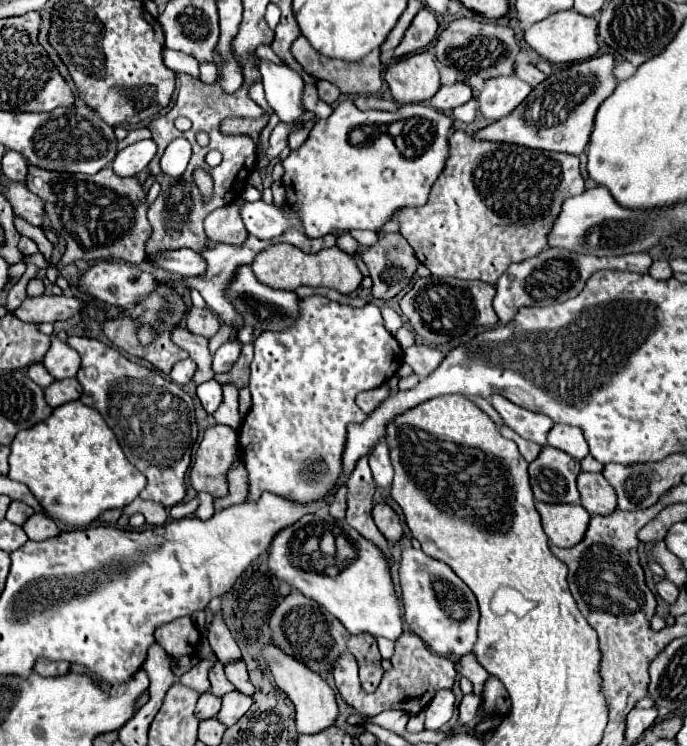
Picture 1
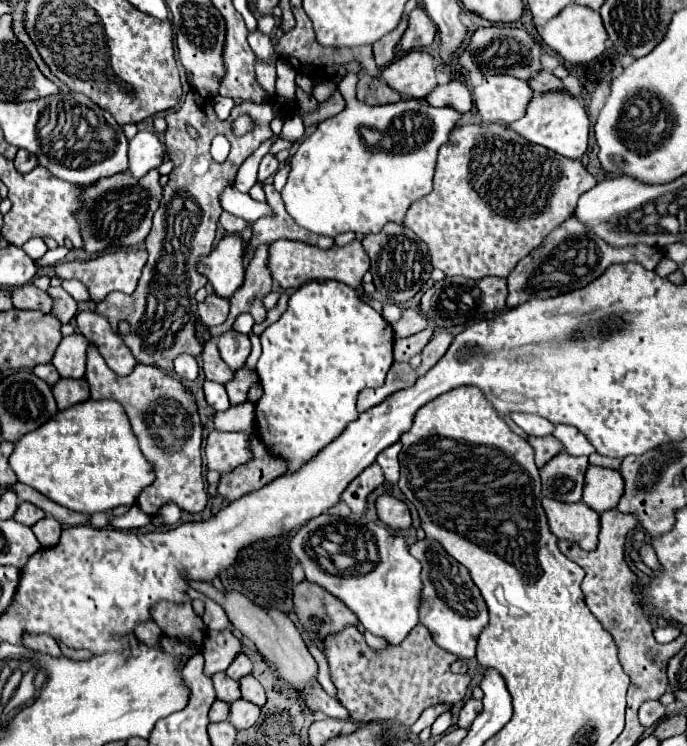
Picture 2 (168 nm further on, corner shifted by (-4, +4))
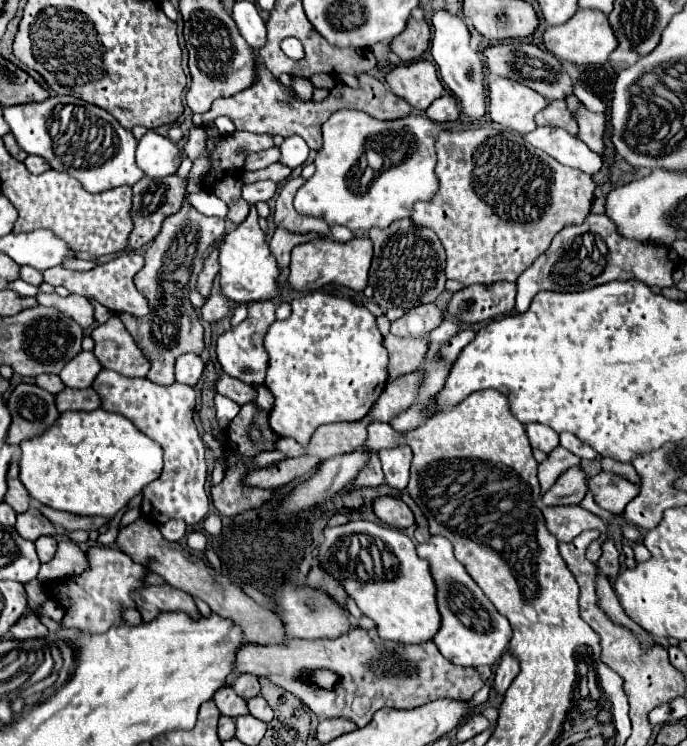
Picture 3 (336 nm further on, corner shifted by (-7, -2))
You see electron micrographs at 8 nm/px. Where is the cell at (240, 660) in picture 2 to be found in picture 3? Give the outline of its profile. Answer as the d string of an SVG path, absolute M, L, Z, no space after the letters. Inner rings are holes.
M239 675L233 683L233 689L239 697L249 701L251 697L259 695L259 681L255 679L255 675Z

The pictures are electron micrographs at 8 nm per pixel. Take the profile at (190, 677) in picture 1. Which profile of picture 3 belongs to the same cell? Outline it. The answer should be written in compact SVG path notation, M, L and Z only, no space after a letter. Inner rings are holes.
M355 627L349 635L343 635L339 639L317 639L317 641L291 639L287 643L269 645L269 647L249 643L239 649L237 671L251 673L255 677L269 677L275 685L297 695L307 707L311 707L315 715L347 717L357 727L365 727L371 721L373 713L383 707L415 709L423 703L441 697L471 699L483 687L483 681L475 669L453 665L439 653L433 641L407 647L405 659L413 669L411 675L383 675L383 663L381 663L383 651L375 635L378 635L376 629L367 631ZM313 669L329 669L339 675L339 681L331 691L319 689L311 683L303 683L301 671L313 671Z

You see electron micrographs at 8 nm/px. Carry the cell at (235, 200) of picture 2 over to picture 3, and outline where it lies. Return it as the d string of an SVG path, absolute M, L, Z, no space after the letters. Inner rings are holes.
M197 191L197 193L187 193L187 203L195 207L203 215L215 215L215 217L225 217L227 205L217 199L211 191Z

